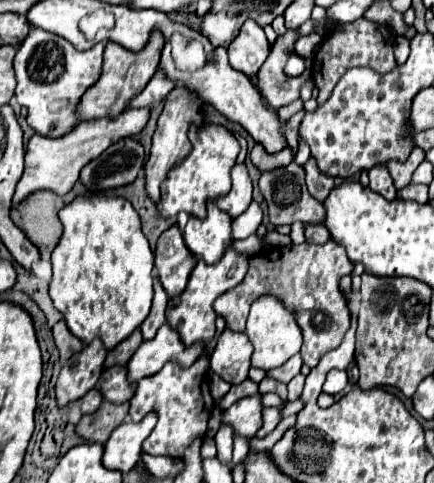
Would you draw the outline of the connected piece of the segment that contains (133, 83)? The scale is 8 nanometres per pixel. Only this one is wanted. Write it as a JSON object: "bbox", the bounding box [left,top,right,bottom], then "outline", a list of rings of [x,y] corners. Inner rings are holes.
{"bbox":[78,34,162,120],"outline":[[[154,34],[150,38],[150,46],[142,50],[142,54],[134,54],[116,42],[108,42],[104,50],[104,64],[102,64],[102,74],[96,84],[92,84],[86,94],[78,102],[78,114],[82,120],[96,120],[96,118],[118,118],[126,108],[130,108],[130,100],[138,96],[150,78],[154,76],[160,60],[160,50],[162,50],[162,38]]]}

